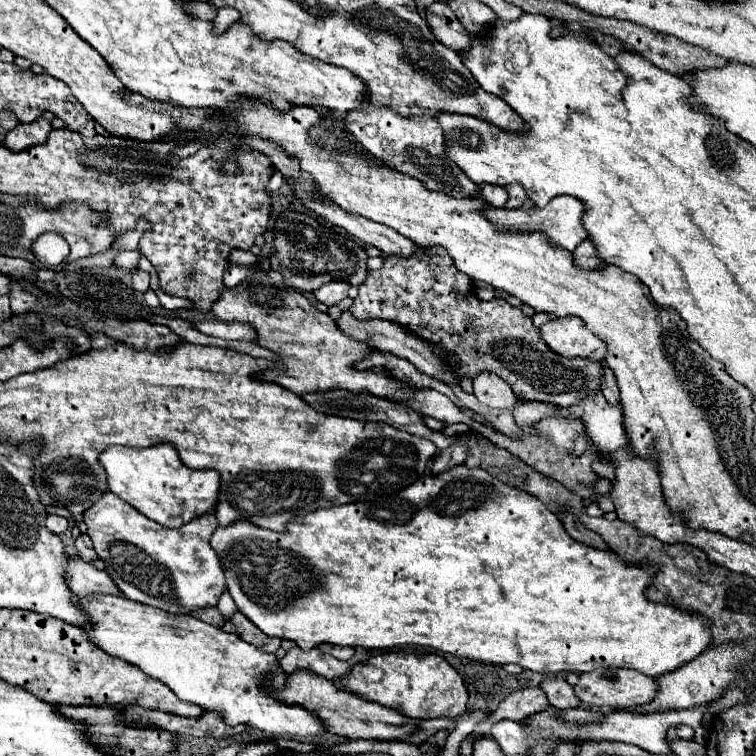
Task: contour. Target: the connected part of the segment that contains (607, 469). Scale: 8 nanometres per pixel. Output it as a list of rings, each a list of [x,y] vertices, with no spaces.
[[[602,458],[602,462],[594,462],[594,470],[596,474],[602,474],[604,478],[614,478],[614,468],[612,468],[612,462],[610,458]]]

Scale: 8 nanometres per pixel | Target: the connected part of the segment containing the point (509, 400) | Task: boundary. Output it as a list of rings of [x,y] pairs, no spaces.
[[[482,372],[474,378],[474,394],[482,404],[490,408],[512,410],[512,406],[516,404],[516,394],[512,392],[512,388],[492,372]]]

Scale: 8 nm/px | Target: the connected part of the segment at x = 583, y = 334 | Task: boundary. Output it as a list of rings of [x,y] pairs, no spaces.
[[[552,318],[540,328],[540,332],[544,342],[560,356],[602,360],[608,352],[608,346],[604,346],[598,336],[588,334],[588,328],[580,318]]]

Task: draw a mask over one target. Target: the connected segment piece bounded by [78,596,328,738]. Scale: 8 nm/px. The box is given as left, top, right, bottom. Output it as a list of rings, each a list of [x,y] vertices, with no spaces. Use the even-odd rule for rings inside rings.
[[[118,596],[80,598],[94,628],[90,640],[104,652],[138,666],[148,676],[164,682],[180,700],[218,712],[226,724],[246,724],[270,734],[286,734],[300,738],[328,736],[318,714],[300,704],[286,704],[270,692],[286,686],[288,674],[280,670],[274,654],[264,654],[256,646],[248,646],[238,634],[226,634],[222,628],[206,624],[184,614],[168,614],[140,602]],[[270,690],[270,692],[268,692]]]

